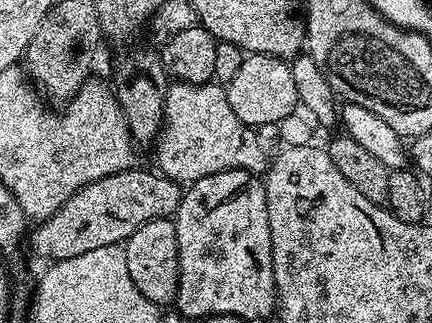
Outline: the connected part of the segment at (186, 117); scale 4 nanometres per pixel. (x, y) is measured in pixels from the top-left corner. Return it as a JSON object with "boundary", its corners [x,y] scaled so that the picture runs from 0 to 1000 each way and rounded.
{"boundary":[[[394,257],[382,282],[382,378],[359,437],[363,455],[361,529],[394,557],[444,563],[461,551],[479,551],[479,539],[507,539],[516,526],[572,526],[574,533],[611,536],[618,520],[613,458],[595,437],[595,421],[579,387],[565,384],[535,341],[535,316],[525,316],[521,272],[509,257],[421,260]]]}

